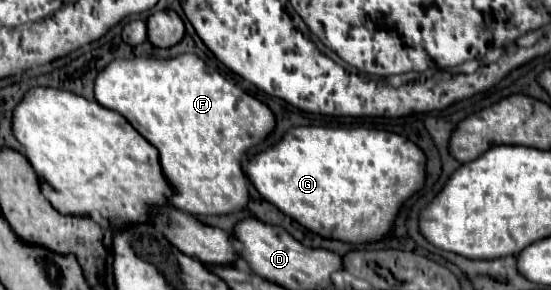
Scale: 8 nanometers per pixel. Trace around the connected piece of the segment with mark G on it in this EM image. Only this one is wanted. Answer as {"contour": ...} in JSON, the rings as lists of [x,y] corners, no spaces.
{"contour":[[[291,127],[281,141],[247,157],[243,171],[265,201],[305,229],[347,243],[377,241],[391,229],[399,205],[425,181],[423,151],[399,137],[367,127]]]}

